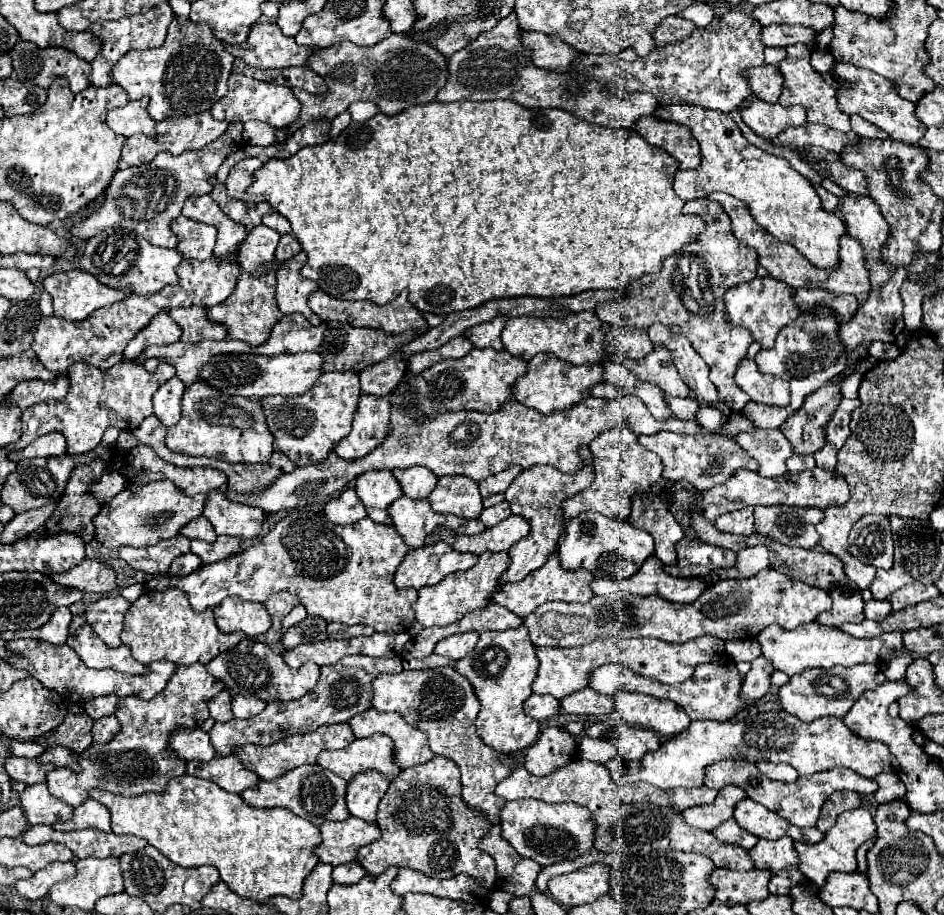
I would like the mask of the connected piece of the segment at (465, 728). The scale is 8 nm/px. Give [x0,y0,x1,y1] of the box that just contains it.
[372,667,512,825]

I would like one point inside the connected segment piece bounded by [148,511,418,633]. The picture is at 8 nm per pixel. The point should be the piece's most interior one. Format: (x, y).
(343, 573)

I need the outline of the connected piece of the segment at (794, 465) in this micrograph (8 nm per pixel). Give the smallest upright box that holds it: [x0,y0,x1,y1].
[786,455,816,471]

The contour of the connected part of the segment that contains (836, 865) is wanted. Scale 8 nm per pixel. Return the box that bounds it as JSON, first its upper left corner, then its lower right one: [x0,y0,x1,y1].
[799,807,876,887]

